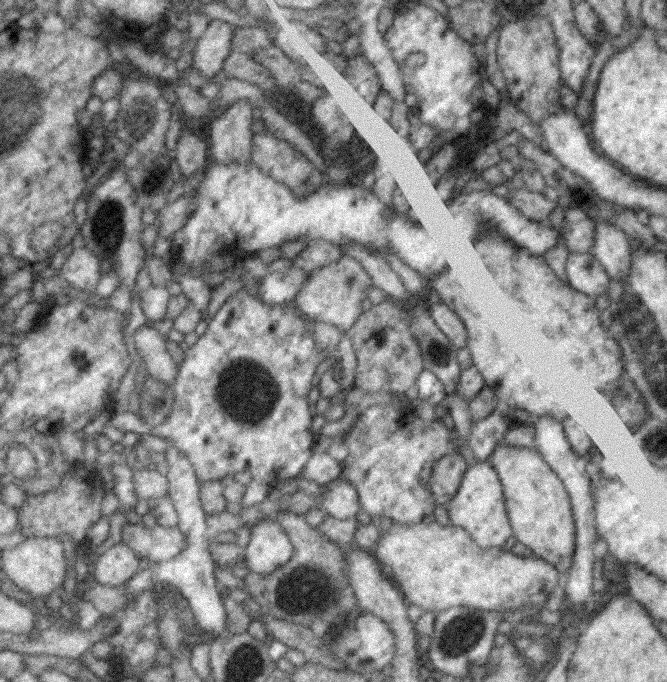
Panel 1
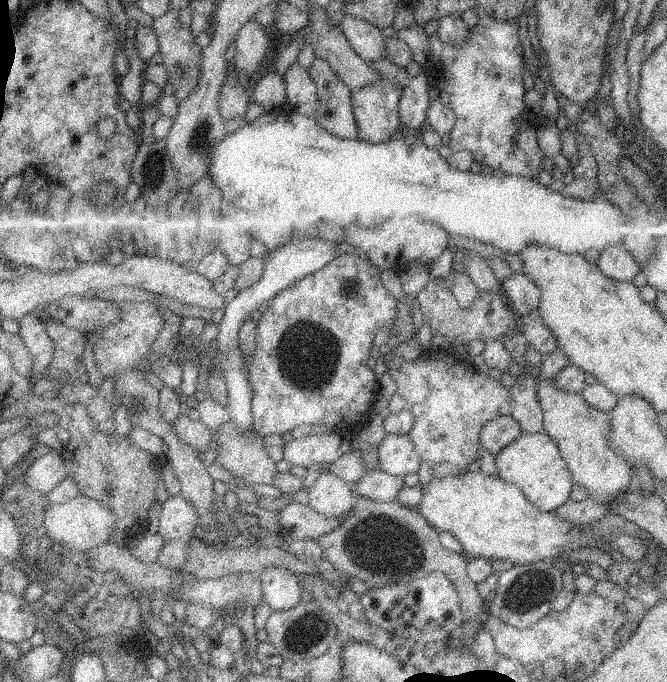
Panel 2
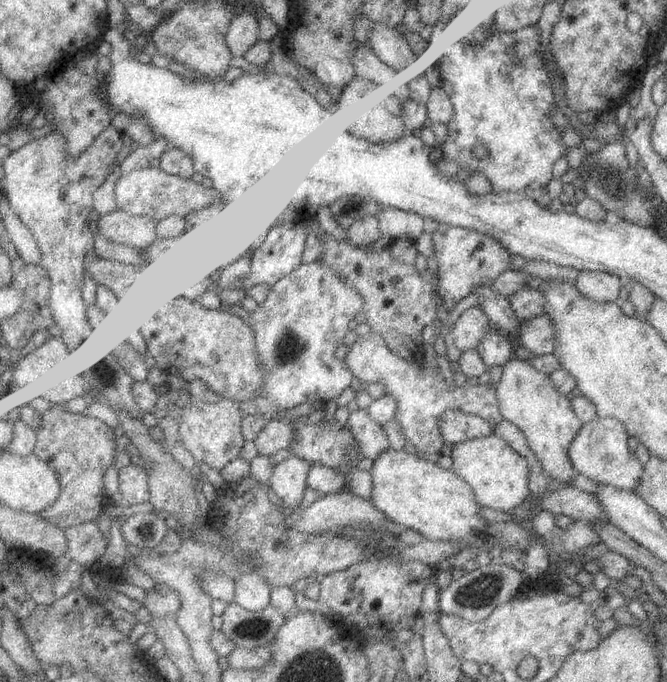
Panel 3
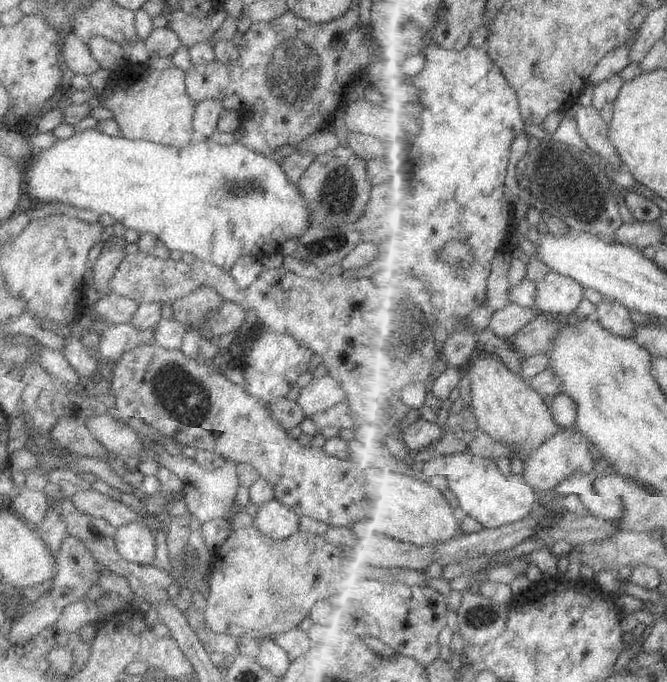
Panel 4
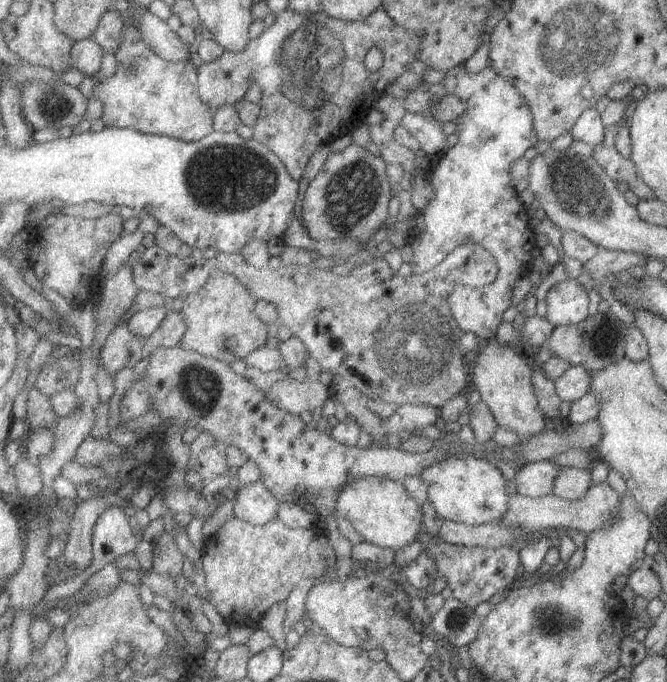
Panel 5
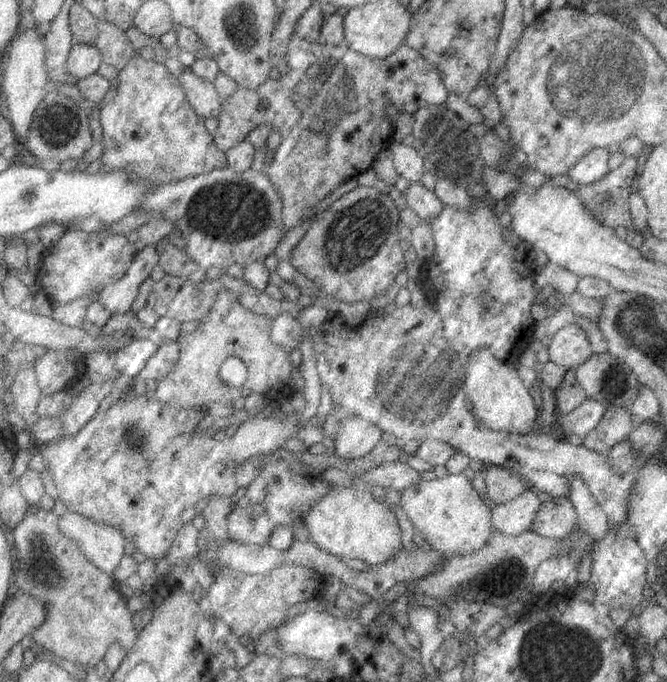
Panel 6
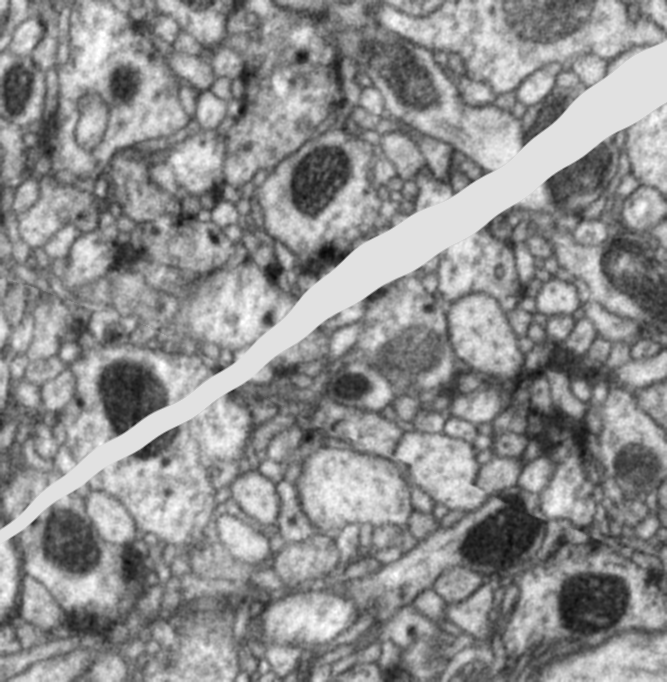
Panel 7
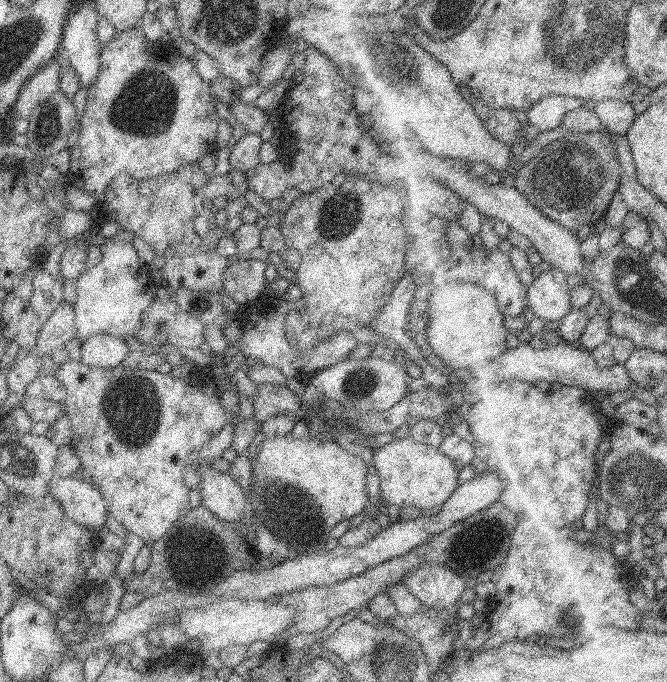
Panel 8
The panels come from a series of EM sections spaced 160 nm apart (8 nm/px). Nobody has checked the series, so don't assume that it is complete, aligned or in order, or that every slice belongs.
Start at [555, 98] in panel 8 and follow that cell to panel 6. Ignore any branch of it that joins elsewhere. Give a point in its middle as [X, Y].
[592, 166]

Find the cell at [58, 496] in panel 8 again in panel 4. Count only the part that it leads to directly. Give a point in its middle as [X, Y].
[135, 542]

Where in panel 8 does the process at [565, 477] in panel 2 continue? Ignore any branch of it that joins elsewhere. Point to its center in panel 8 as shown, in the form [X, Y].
[410, 475]

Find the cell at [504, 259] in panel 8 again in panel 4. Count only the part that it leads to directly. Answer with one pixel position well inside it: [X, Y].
[452, 176]

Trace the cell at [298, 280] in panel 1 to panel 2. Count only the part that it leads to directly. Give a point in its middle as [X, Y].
[287, 265]

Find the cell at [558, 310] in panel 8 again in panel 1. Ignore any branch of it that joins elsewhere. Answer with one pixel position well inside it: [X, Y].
[583, 274]

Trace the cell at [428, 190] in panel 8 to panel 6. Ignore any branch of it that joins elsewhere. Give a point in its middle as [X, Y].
[424, 202]

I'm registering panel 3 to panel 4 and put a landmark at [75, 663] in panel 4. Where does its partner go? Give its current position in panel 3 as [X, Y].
[61, 590]

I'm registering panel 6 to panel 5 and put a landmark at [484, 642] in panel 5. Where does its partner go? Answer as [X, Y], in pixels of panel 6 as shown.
[482, 679]

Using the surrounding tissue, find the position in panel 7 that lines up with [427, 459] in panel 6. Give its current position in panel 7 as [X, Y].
[428, 419]

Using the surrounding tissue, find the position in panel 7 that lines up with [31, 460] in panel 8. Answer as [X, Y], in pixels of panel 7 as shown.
[37, 451]

